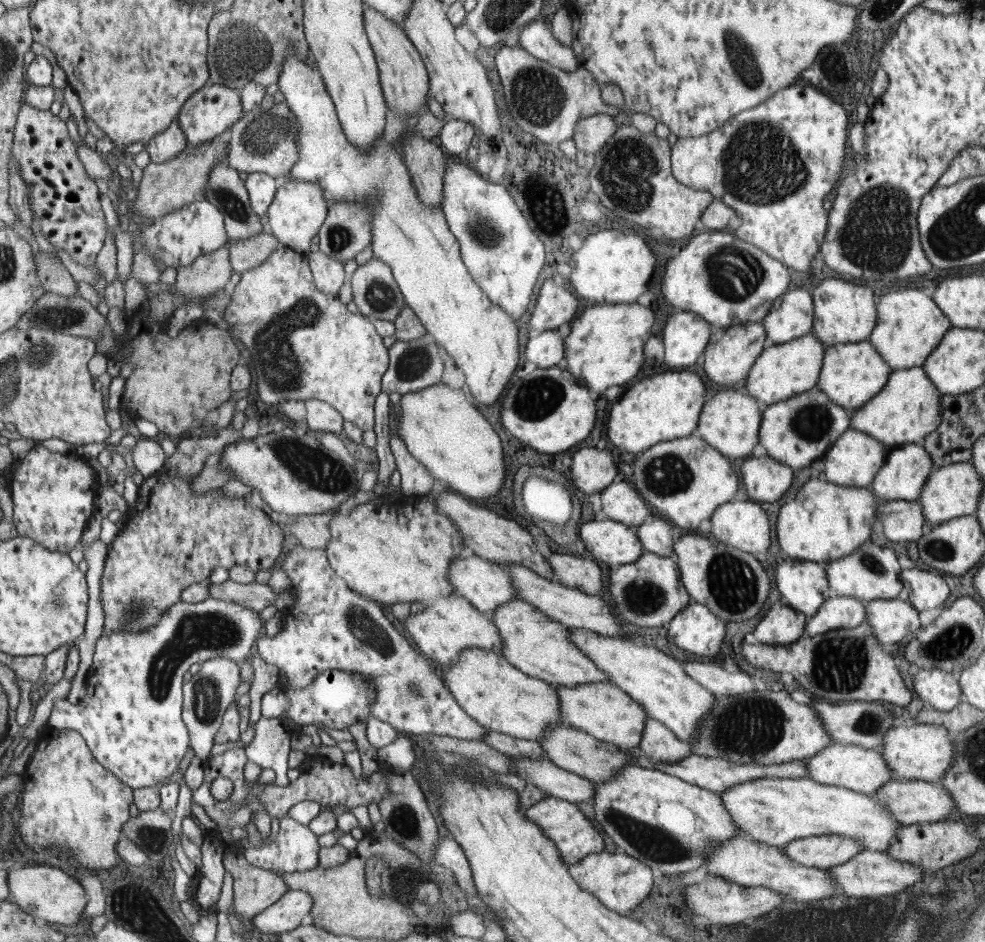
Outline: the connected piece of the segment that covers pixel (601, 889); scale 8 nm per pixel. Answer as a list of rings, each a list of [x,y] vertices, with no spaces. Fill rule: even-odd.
[[[617,851],[615,853],[599,852],[586,855],[571,867],[571,875],[583,889],[595,894],[609,909],[621,915],[630,915],[628,910],[634,910],[652,890],[652,872],[650,867],[636,857]]]

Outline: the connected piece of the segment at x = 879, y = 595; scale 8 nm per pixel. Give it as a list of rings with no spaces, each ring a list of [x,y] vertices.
[[[870,540],[856,548],[852,554],[825,563],[825,571],[830,589],[837,597],[854,597],[862,603],[878,599],[896,599],[904,593],[900,575],[903,571],[890,548],[876,546]]]

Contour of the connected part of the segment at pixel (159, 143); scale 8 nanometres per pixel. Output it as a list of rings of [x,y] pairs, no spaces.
[[[172,122],[164,132],[154,136],[152,140],[145,143],[151,163],[163,164],[176,158],[182,151],[188,148],[188,140],[180,128],[179,123]]]

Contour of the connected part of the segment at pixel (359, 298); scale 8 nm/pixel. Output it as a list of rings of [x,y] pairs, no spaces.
[[[376,258],[358,268],[351,280],[353,301],[360,314],[371,320],[394,321],[406,306],[389,264]]]

